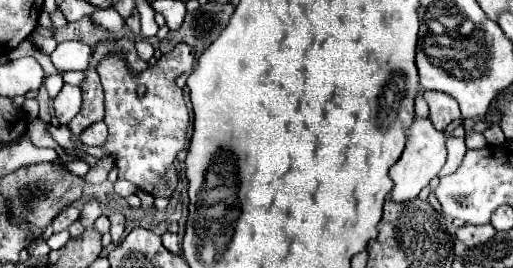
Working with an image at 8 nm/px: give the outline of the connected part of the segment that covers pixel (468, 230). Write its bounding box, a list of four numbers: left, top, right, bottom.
[456,223,494,247]

